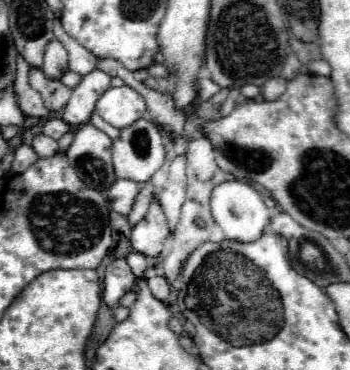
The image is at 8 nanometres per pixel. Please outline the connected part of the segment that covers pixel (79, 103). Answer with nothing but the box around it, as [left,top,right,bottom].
[61,69,111,127]

